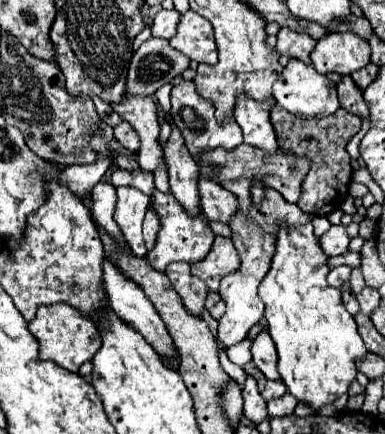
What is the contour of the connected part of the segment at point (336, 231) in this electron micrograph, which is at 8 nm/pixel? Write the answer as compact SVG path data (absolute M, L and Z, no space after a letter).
M331 225L331 229L319 239L319 245L323 253L327 255L343 255L349 245L349 237L345 233L343 225Z

